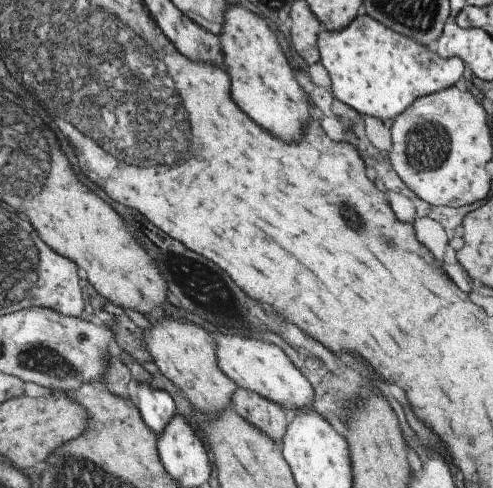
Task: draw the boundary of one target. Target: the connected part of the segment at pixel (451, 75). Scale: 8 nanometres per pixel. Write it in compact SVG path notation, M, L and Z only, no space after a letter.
M368 13L358 15L345 29L322 31L317 40L320 62L328 70L335 98L358 113L396 118L417 98L454 86L464 73L464 61L442 58L416 39L404 36Z

